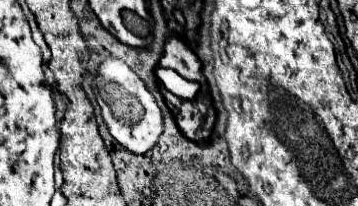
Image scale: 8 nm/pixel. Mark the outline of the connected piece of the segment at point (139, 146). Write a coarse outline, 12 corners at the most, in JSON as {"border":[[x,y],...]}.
{"border":[[121,60],[99,66],[93,90],[109,134],[149,152],[163,116]]}

